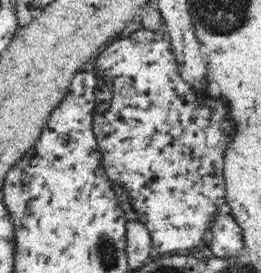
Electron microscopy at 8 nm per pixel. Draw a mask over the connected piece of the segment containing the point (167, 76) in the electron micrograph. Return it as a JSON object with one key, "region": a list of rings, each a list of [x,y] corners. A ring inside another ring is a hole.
{"region":[[[141,28],[138,31],[133,31],[132,34],[124,39],[111,42],[102,51],[99,52],[95,58],[94,72],[98,72],[103,76],[103,80],[108,82],[111,87],[111,93],[113,93],[112,103],[109,110],[104,115],[94,116],[94,128],[96,142],[102,155],[102,166],[107,173],[109,179],[111,179],[114,192],[117,194],[119,204],[125,211],[125,216],[128,219],[140,220],[149,229],[152,236],[152,247],[156,248],[161,254],[173,254],[173,250],[188,250],[197,246],[202,237],[208,236],[209,222],[211,218],[215,216],[215,212],[218,209],[224,209],[226,199],[225,190],[223,188],[223,154],[225,148],[229,145],[229,142],[234,136],[233,123],[226,118],[226,108],[219,100],[212,100],[209,96],[209,100],[205,102],[205,106],[199,105],[195,101],[195,95],[189,91],[189,85],[181,79],[179,75],[177,61],[174,60],[174,56],[171,53],[169,37],[164,31],[151,32],[145,28]]]}

